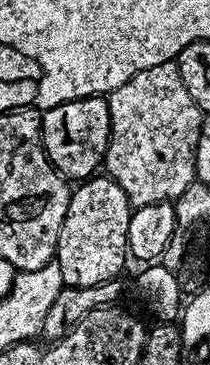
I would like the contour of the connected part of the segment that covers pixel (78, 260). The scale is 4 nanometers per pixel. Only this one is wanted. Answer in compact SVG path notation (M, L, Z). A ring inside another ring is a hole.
M93 176L83 179L80 187L72 190L72 199L66 208L66 220L62 220L62 232L58 236L55 261L62 272L65 286L90 288L94 284L106 284L106 280L114 280L123 275L124 261L129 261L128 233L134 207L128 203L126 192L118 188L113 178Z

